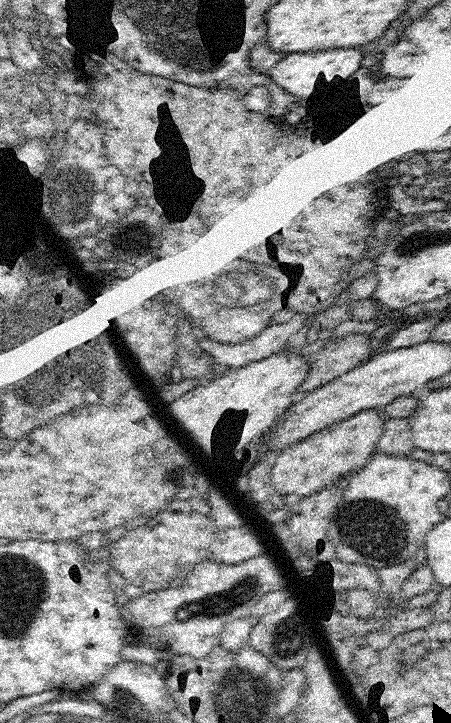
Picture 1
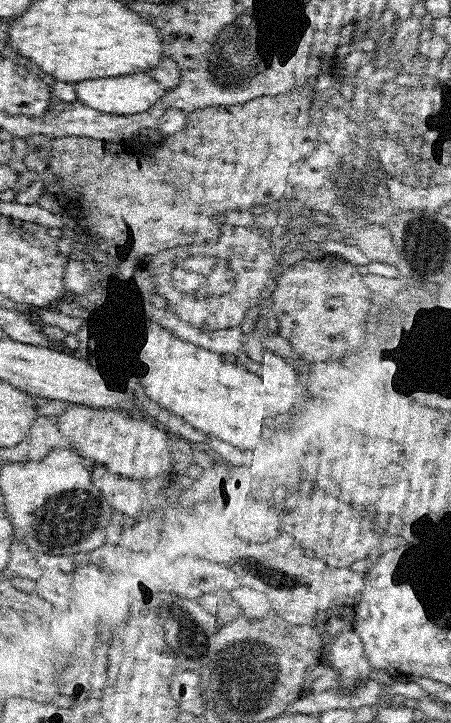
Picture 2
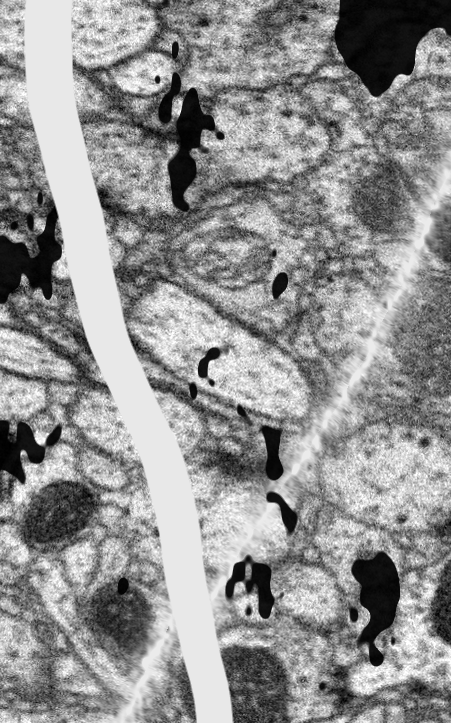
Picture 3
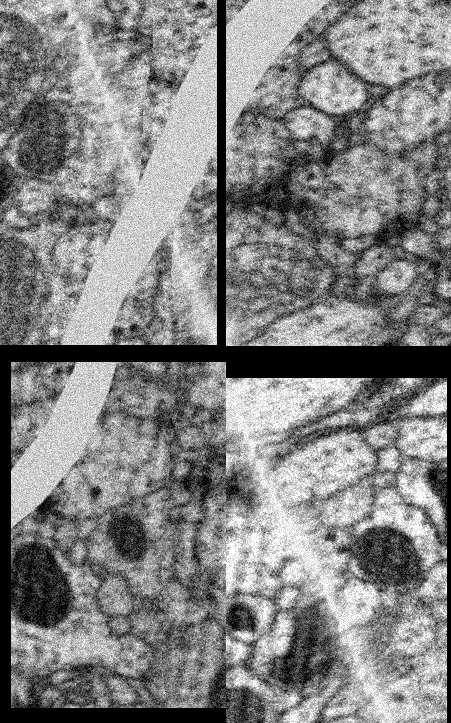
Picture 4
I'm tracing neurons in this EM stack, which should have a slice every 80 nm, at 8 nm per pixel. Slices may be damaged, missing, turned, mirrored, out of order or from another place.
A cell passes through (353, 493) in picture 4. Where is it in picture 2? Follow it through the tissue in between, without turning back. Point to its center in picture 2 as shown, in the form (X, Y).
(126, 495)

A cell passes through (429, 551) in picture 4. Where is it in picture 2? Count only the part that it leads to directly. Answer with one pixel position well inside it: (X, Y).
(52, 503)

